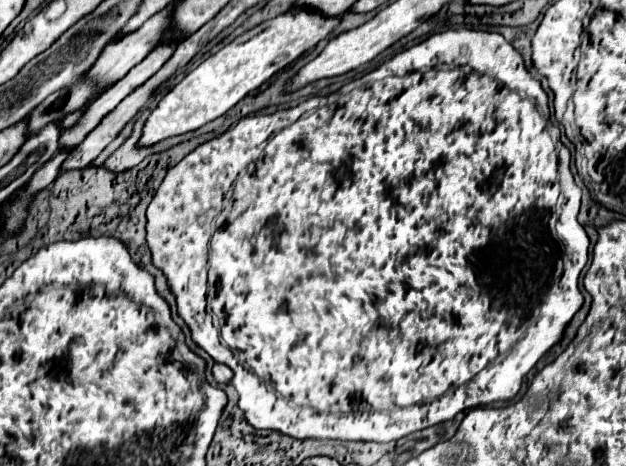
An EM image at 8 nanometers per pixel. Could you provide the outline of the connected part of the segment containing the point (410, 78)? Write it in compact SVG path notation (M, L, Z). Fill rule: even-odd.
M460 27L460 28L457 28L457 29L454 29L454 28L449 28L449 29L446 29L446 30L445 30L445 31L443 31L443 32L439 32L439 33L436 33L436 34L433 34L433 35L431 35L431 36L430 36L430 38L426 38L426 40L424 40L424 42L420 42L420 44L416 44L416 46L412 46L412 48L408 48L408 50L404 50L404 52L400 52L400 54L396 54L396 56L394 56L394 58L392 58L392 60L388 60L388 62L386 62L386 64L382 64L382 66L380 66L380 68L376 68L376 70L372 70L372 72L368 72L368 74L364 74L364 76L362 76L362 78L358 78L358 80L355 80L355 79L353 79L353 80L351 80L351 81L350 81L350 82L348 82L348 83L347 83L347 84L345 84L345 85L344 85L344 86L342 86L342 88L340 88L340 89L339 89L339 90L338 90L338 91L336 91L336 92L333 92L333 93L330 93L330 94L327 94L327 95L315 95L315 96L311 96L311 97L308 97L308 98L307 98L307 99L305 99L305 100L302 100L302 101L301 101L301 102L300 102L300 103L299 103L299 104L298 104L298 105L297 105L297 106L294 106L294 108L290 108L290 110L278 110L278 112L274 112L274 114L264 114L264 116L248 116L248 118L242 118L242 120L240 120L240 122L238 122L238 124L236 124L236 126L234 126L234 128L230 128L230 130L228 130L228 132L224 132L224 134L222 134L222 136L218 136L218 138L212 138L212 140L208 140L208 142L204 142L204 144L200 144L200 146L198 146L198 148L196 148L196 150L194 150L194 152L190 152L190 154L188 154L188 156L186 156L186 158L184 158L184 160L180 160L180 162L178 162L178 164L176 164L176 166L174 166L174 168L170 168L170 170L168 170L168 174L166 174L166 178L164 178L164 182L162 182L162 184L160 184L160 188L158 188L158 192L156 192L156 196L154 196L154 200L152 200L152 204L150 204L150 206L148 206L148 212L146 212L146 216L148 216L148 226L146 226L146 230L148 230L148 236L146 236L146 242L148 242L148 248L150 248L150 252L152 252L152 260L154 260L154 266L156 266L156 268L160 268L160 270L162 270L162 272L164 272L164 274L166 274L166 278L168 278L168 284L170 284L170 288L172 288L172 292L174 292L174 294L176 294L176 302L178 302L178 314L180 314L180 316L182 316L182 318L184 318L184 322L186 322L186 324L188 324L188 328L190 328L190 332L192 332L192 340L194 340L194 342L196 342L196 344L198 344L198 346L200 346L200 348L204 348L204 350L206 350L206 352L208 352L208 354L210 354L210 356L212 356L212 358L214 358L214 360L216 360L216 362L222 362L222 364L226 364L226 366L228 366L228 368L232 368L232 372L234 372L234 378L232 378L232 384L234 384L234 388L236 388L236 390L238 390L238 396L240 396L240 400L238 400L238 406L240 406L240 410L242 410L242 412L244 412L244 414L246 414L246 420L248 420L248 424L250 424L250 426L254 426L254 428L266 428L266 430L278 430L278 432L282 432L282 434L286 434L286 436L292 436L292 438L332 438L332 440L368 440L368 442L392 442L392 440L398 440L398 438L404 438L404 436L408 436L408 434L412 434L412 432L416 432L416 430L424 430L424 428L430 428L430 426L436 426L436 424L440 424L440 422L446 422L446 420L452 420L452 418L454 418L454 416L456 416L456 414L458 414L458 412L464 412L464 410L470 410L470 408L478 408L478 406L488 406L488 404L494 404L494 402L508 402L508 400L512 400L512 398L514 398L514 396L516 396L516 394L518 394L518 390L520 390L520 388L522 388L522 380L524 380L524 376L526 376L526 374L528 374L528 372L530 372L530 370L532 370L532 368L534 368L534 366L536 366L536 362L538 362L538 360L540 360L540 358L542 358L542 356L544 356L544 354L546 354L546 352L548 352L548 350L550 350L550 348L552 348L552 346L554 346L554 344L558 344L558 342L560 342L560 340L562 340L562 336L564 336L564 330L566 330L566 326L568 326L568 324L570 324L570 320L572 320L572 318L574 318L574 314L576 314L576 312L578 312L578 310L580 310L580 308L582 308L582 304L584 304L584 296L583 296L583 295L582 295L582 292L581 292L581 291L580 291L580 290L579 290L579 287L578 287L578 280L579 280L579 276L580 276L580 274L581 274L581 272L582 272L582 270L583 270L583 268L584 268L584 267L585 267L585 265L586 265L586 263L587 263L587 261L588 261L588 250L589 250L589 245L590 245L590 241L589 241L589 238L588 238L588 236L586 236L586 232L584 232L584 228L582 228L582 224L578 224L578 213L579 213L579 210L580 210L580 196L582 196L582 190L580 190L580 188L578 188L578 186L576 186L576 184L574 184L574 176L572 176L572 172L570 172L570 152L568 152L568 148L564 148L564 146L556 146L556 150L555 150L555 149L554 149L554 144L555 144L555 145L556 145L556 143L557 143L557 142L561 142L561 141L560 141L560 135L561 135L561 134L560 134L560 129L559 129L559 127L558 127L558 126L552 126L552 124L550 124L550 125L549 125L549 126L548 126L548 127L547 127L547 129L548 129L548 131L549 131L549 134L548 134L548 132L546 132L546 124L548 124L548 118L550 118L550 111L549 111L549 102L548 102L548 96L546 96L546 92L544 92L544 90L542 90L542 86L540 86L540 82L538 82L538 80L534 80L534 78L532 78L532 76L530 76L530 72L528 72L528 70L526 70L526 68L524 68L524 60L522 60L522 56L520 56L520 52L518 52L518 50L514 50L514 48L512 48L512 44L510 44L510 42L506 42L506 40L504 40L504 36L500 36L500 34L496 34L496 32L482 32L482 30L476 30L476 29L470 29L470 28L466 28L466 27ZM500 232L504 232L504 236L502 236L502 238L500 238L500 236L498 236L498 234L500 234ZM562 246L566 246L566 248L564 248L564 253L563 253L563 257L567 257L567 258L568 258L568 262L576 262L576 264L575 264L575 266L574 266L574 268L564 268L564 258L562 258Z

